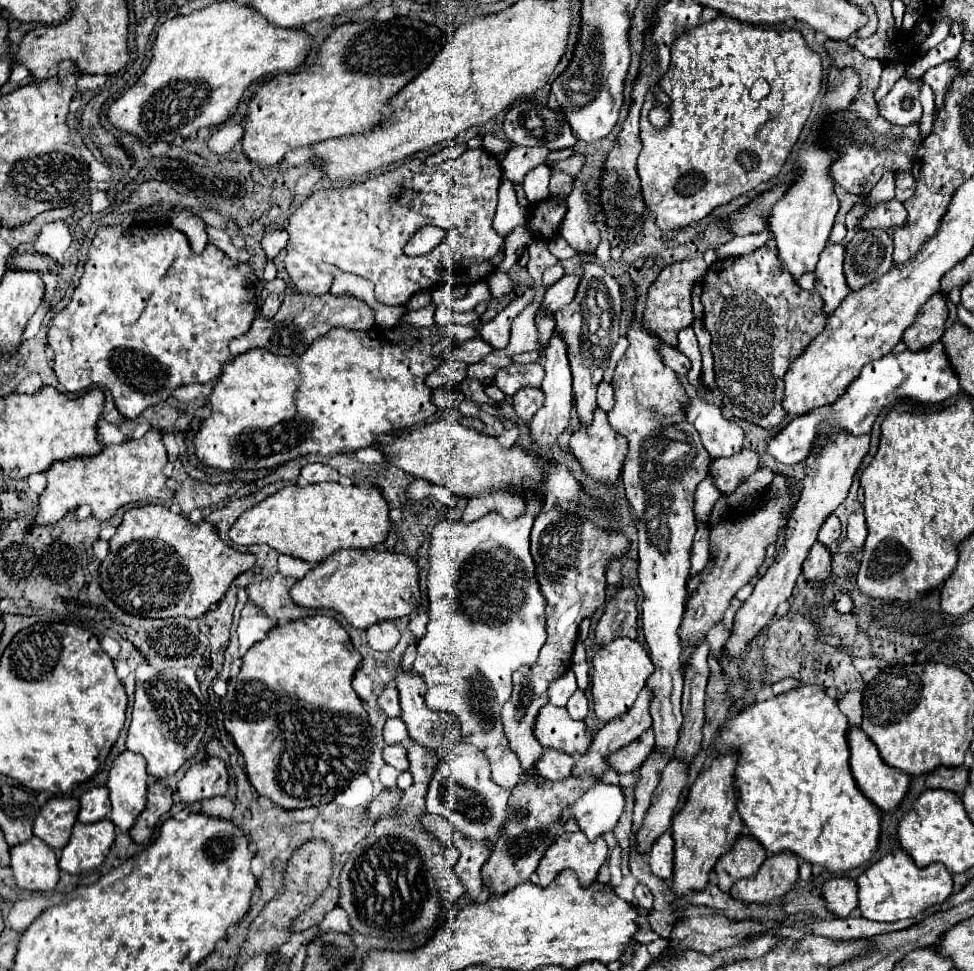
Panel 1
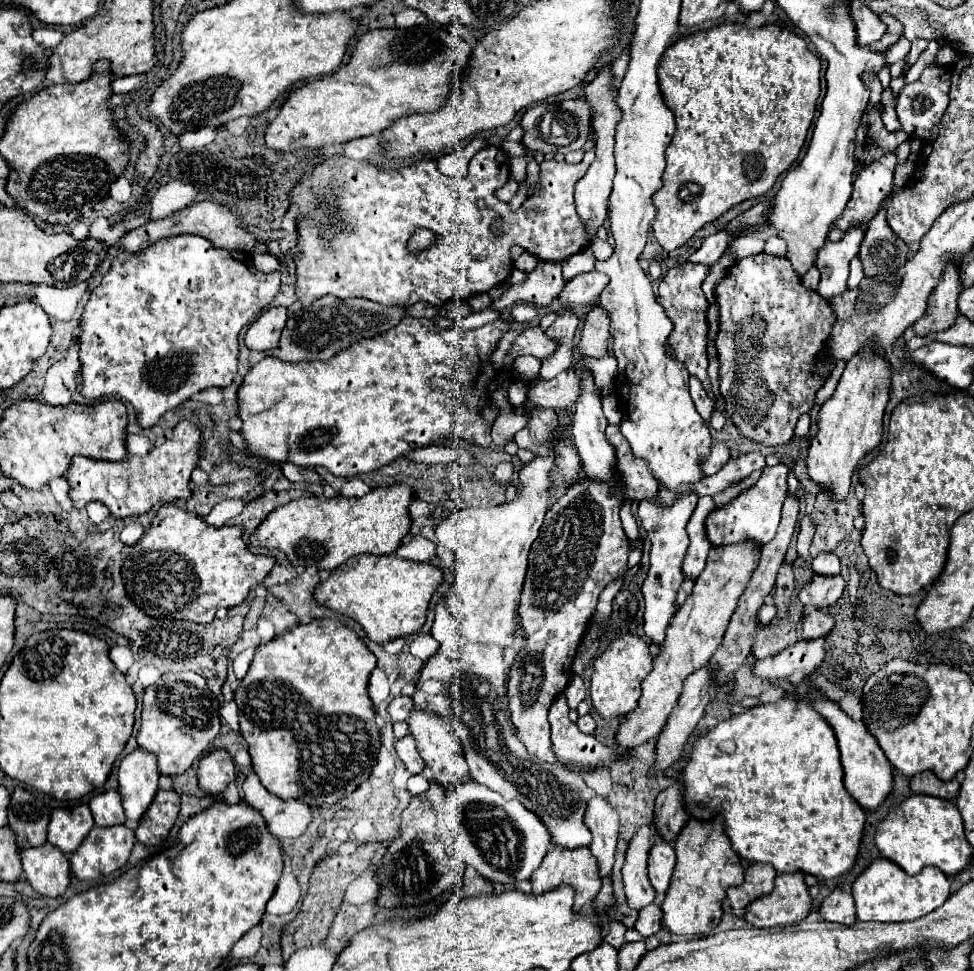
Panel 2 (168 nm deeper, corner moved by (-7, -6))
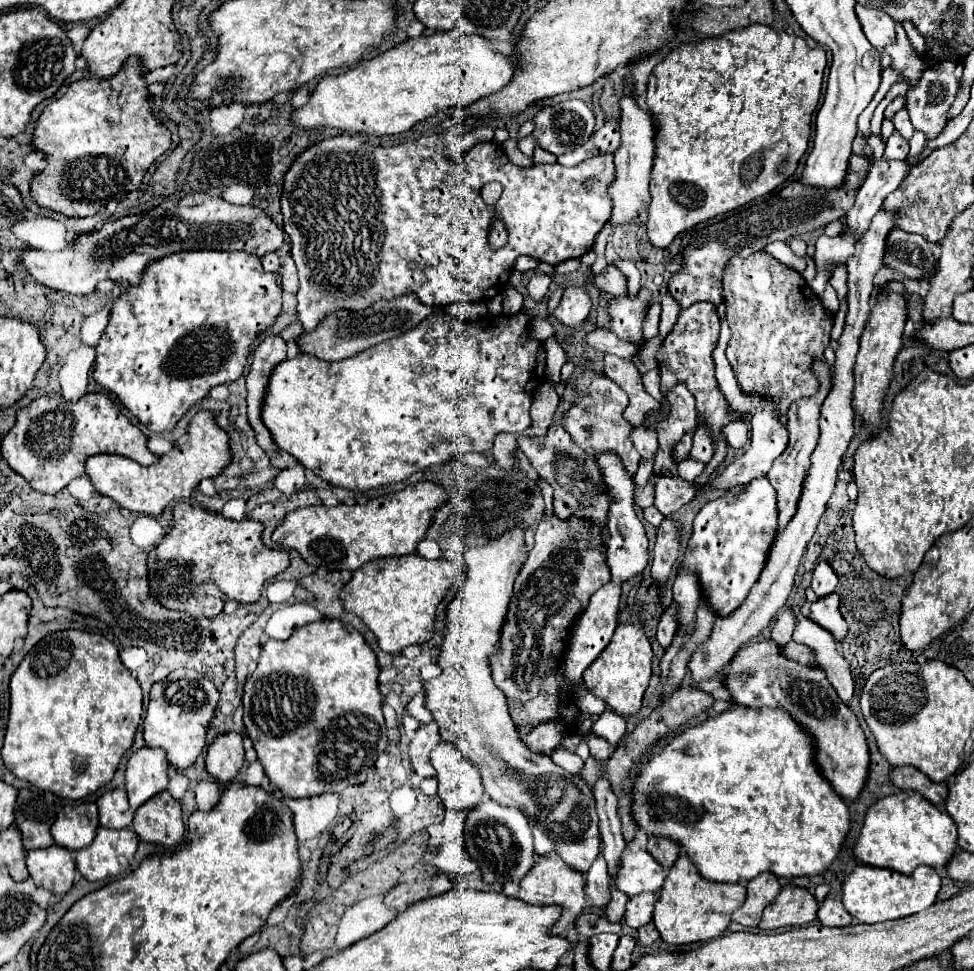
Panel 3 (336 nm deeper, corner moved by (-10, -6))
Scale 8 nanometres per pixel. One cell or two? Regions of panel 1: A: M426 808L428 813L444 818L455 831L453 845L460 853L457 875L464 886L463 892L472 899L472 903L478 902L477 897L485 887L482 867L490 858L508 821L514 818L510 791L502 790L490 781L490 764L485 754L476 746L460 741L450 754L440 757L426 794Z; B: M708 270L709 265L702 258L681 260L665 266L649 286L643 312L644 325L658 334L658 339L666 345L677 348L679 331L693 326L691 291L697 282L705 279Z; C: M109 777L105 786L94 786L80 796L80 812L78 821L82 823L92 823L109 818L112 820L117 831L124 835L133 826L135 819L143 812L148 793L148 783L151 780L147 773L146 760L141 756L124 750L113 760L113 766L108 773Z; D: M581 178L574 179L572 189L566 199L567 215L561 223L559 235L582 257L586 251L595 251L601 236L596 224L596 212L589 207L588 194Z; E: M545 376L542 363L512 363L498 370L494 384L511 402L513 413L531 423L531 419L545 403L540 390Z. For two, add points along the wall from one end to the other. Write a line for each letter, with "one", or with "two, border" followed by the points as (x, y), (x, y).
A: two, border (455, 832), (460, 832), (469, 840), (482, 841), (490, 852)
B: one
C: two, border (106, 785), (110, 801), (109, 817)
D: one
E: two, border (539, 389), (531, 386), (522, 388), (511, 397), (510, 401)

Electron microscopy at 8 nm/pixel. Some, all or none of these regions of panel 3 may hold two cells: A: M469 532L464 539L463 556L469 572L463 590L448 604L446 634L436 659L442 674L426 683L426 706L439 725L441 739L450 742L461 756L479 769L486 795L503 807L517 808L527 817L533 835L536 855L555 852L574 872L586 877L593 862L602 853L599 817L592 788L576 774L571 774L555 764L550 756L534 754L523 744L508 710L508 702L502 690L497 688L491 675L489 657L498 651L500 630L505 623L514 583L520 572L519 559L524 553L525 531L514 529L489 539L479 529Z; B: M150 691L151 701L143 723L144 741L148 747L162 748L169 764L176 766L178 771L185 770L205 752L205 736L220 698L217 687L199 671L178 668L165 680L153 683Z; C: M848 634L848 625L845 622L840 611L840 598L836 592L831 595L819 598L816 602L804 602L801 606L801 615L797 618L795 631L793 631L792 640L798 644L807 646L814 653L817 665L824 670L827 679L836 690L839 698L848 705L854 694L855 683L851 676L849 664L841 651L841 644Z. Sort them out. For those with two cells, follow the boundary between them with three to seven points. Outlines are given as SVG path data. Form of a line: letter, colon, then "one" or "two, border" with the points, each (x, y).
A: one
B: one
C: two, border (801, 615), (805, 615), (820, 625), (840, 644)

